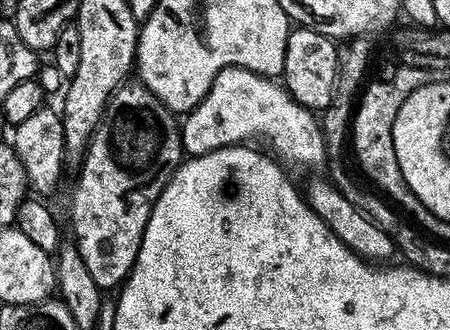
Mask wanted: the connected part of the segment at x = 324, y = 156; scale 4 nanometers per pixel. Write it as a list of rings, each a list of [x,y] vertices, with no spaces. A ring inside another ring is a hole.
[[[224,68],[214,78],[206,98],[183,117],[180,137],[188,156],[201,156],[230,144],[265,140],[281,161],[289,160],[300,168],[323,169],[328,159],[326,132],[312,116],[283,83],[245,68]]]

